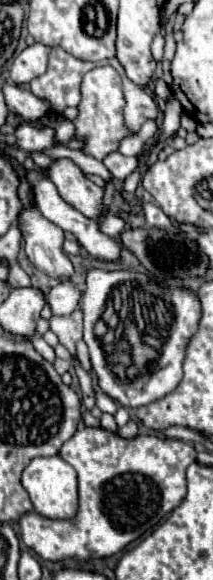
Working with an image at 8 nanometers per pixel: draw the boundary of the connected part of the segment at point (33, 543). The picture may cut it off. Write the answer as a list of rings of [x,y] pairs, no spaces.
[[[84,427],[62,445],[60,457],[78,473],[80,505],[74,519],[54,521],[38,513],[26,513],[18,521],[22,541],[44,561],[110,557],[142,533],[156,529],[184,501],[186,469],[196,461],[196,451],[190,443],[168,437],[138,435],[126,441],[100,427]]]

